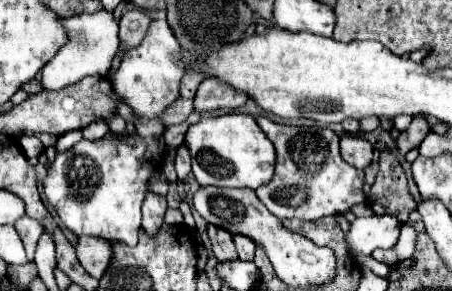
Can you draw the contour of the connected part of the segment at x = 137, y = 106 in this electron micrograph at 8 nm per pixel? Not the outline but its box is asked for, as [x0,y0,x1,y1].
[43,20,183,246]

